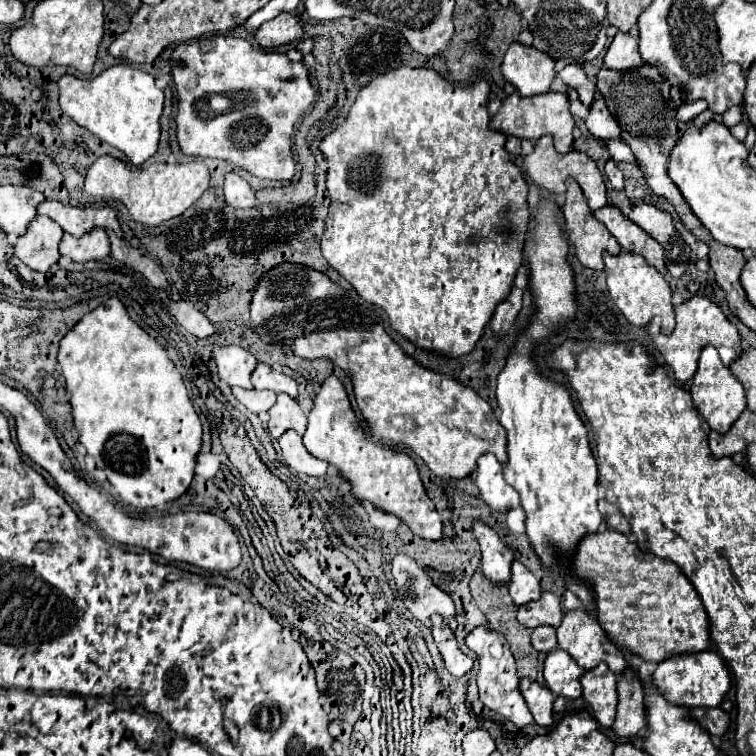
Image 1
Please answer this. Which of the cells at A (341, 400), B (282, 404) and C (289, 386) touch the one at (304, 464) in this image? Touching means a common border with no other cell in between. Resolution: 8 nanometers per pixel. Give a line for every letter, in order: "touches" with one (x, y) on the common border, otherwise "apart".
A: touches (312, 454)
B: touches (293, 430)
C: apart

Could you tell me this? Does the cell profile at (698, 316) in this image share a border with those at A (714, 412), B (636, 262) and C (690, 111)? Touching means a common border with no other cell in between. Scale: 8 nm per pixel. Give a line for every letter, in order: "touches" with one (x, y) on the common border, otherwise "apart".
A: touches (718, 355)
B: touches (675, 323)
C: apart

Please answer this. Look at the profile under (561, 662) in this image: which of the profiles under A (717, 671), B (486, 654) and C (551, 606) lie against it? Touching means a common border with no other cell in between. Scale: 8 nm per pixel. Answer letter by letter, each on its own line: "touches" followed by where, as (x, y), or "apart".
A: apart
B: apart
C: apart

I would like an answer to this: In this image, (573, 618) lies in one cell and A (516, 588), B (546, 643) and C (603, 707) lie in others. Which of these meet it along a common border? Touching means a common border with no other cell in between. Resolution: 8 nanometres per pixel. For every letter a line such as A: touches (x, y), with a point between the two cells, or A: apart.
A: apart
B: touches (556, 637)
C: touches (606, 665)

